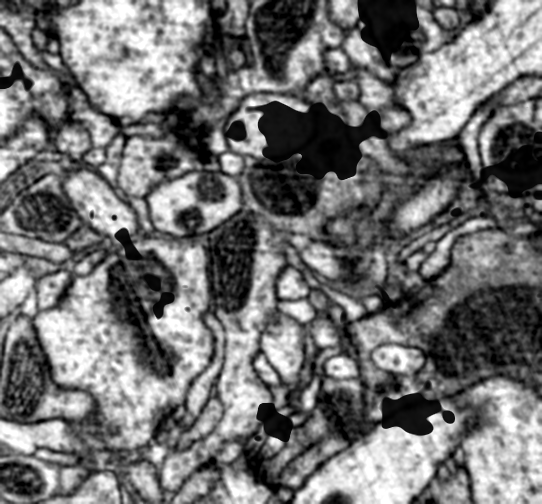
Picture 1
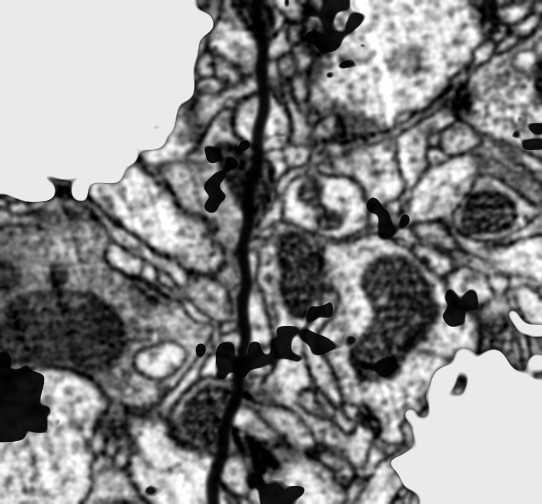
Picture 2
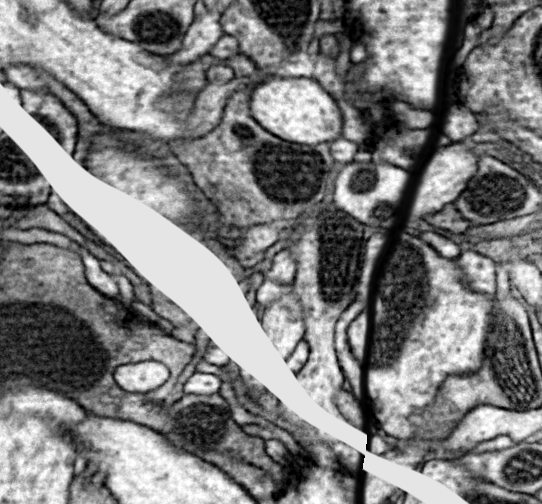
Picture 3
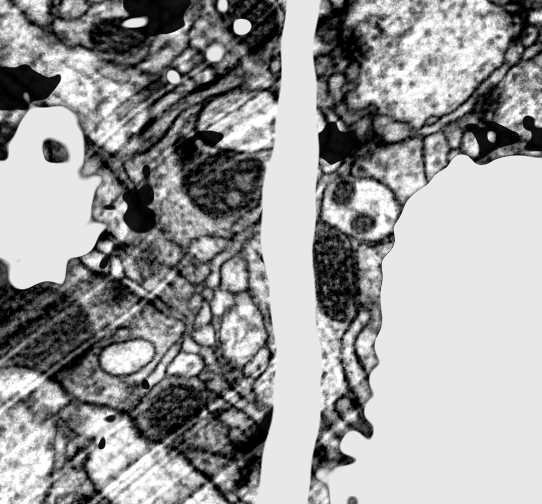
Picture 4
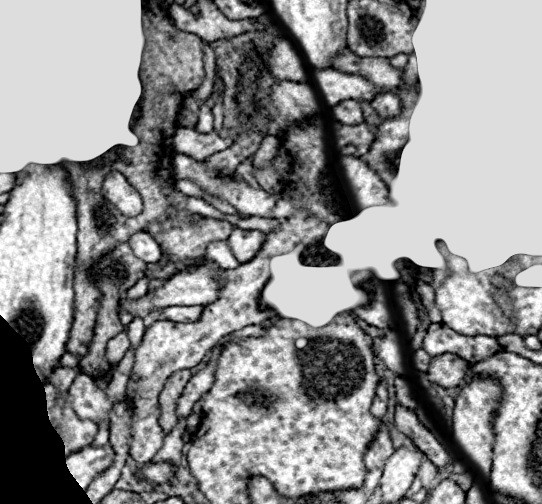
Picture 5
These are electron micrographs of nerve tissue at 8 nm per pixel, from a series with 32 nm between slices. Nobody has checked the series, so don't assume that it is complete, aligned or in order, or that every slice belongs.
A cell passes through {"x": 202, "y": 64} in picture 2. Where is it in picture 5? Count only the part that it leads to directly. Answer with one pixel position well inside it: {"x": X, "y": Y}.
{"x": 387, "y": 105}

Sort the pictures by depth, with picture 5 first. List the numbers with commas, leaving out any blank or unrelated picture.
5, 1, 3, 4, 2

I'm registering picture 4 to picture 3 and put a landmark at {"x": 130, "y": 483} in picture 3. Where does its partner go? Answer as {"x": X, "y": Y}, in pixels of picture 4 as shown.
{"x": 104, "y": 469}

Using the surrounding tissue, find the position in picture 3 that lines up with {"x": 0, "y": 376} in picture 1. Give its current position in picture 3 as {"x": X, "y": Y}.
{"x": 537, "y": 362}

